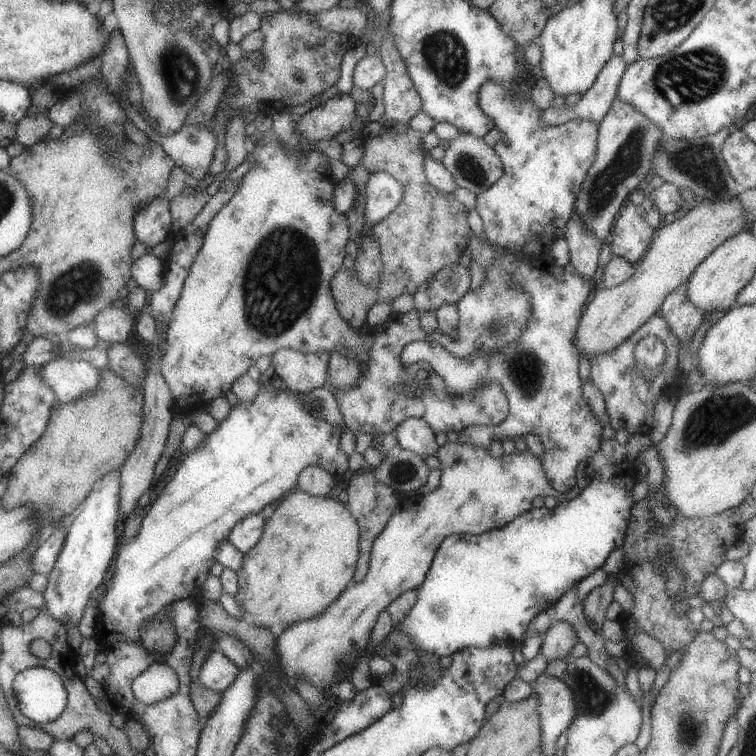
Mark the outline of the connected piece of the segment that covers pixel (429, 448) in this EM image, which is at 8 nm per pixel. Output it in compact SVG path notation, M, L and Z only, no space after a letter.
M407 418L395 428L394 433L397 436L398 445L425 458L439 450L436 434L424 419Z

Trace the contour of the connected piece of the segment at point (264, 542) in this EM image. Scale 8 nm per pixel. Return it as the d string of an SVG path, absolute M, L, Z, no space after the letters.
M299 488L279 502L274 514L266 521L260 540L243 553L238 575L239 592L235 596L243 610L244 620L270 629L276 624L288 626L320 616L353 582L359 561L360 529L356 519L341 501L313 497Z

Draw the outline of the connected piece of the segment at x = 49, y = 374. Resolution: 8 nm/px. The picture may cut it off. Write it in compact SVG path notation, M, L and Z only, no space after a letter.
M64 356L47 362L39 370L39 377L54 391L58 403L71 403L83 394L95 391L100 380L99 370L92 364L82 359L69 359Z

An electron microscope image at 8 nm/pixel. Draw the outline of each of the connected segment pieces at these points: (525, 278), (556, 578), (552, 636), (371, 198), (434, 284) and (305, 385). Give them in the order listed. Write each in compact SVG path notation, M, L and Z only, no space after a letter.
M475 234L470 239L468 249L471 250L472 261L481 264L486 271L488 267L500 267L517 287L522 287L529 294L531 316L527 328L516 343L502 351L478 351L463 361L454 358L436 343L414 341L401 352L402 368L424 360L430 364L432 371L444 379L451 397L469 396L487 383L500 383L509 402L508 416L497 425L467 426L458 433L458 442L488 451L492 440L515 441L532 433L545 446L543 465L547 479L558 492L567 493L577 483L580 462L598 452L603 432L584 400L583 384L578 375L580 354L575 345L576 329L592 286L578 273L568 274L553 266L536 269L524 262L521 254L502 253L497 246L488 240L479 240Z
M622 462L619 465L609 466L608 464L597 469L597 473L593 476L590 484L571 501L562 501L557 507L550 510L546 507L532 508L530 512L525 512L517 516L512 522L504 525L502 528L492 529L479 535L472 536L456 536L456 532L445 538L441 545L437 548L435 557L433 558L430 570L428 571L426 580L417 588L418 600L411 608L411 611L404 617L398 625L394 625L392 629L400 629L406 633L417 645L426 652L431 652L442 658L442 656L450 656L466 647L488 648L490 645L506 645L522 640L522 636L530 621L540 612L547 610L555 604L555 602L574 585L578 586L579 582L586 578L590 573L601 568L613 550L623 546L627 530L629 529L629 518L631 517L632 491L637 483L637 472L633 466L633 462Z
M555 621L542 636L540 654L550 663L552 660L566 659L578 642L575 628L567 622Z
M387 172L370 175L365 192L365 221L370 226L384 220L403 199L403 186Z
M453 264L441 268L434 276L422 283L413 294L414 309L420 313L435 312L443 305L456 305L470 290L470 270Z
M283 348L271 356L272 366L276 376L286 384L289 391L307 393L315 388L329 386L328 351L321 353L306 353Z

